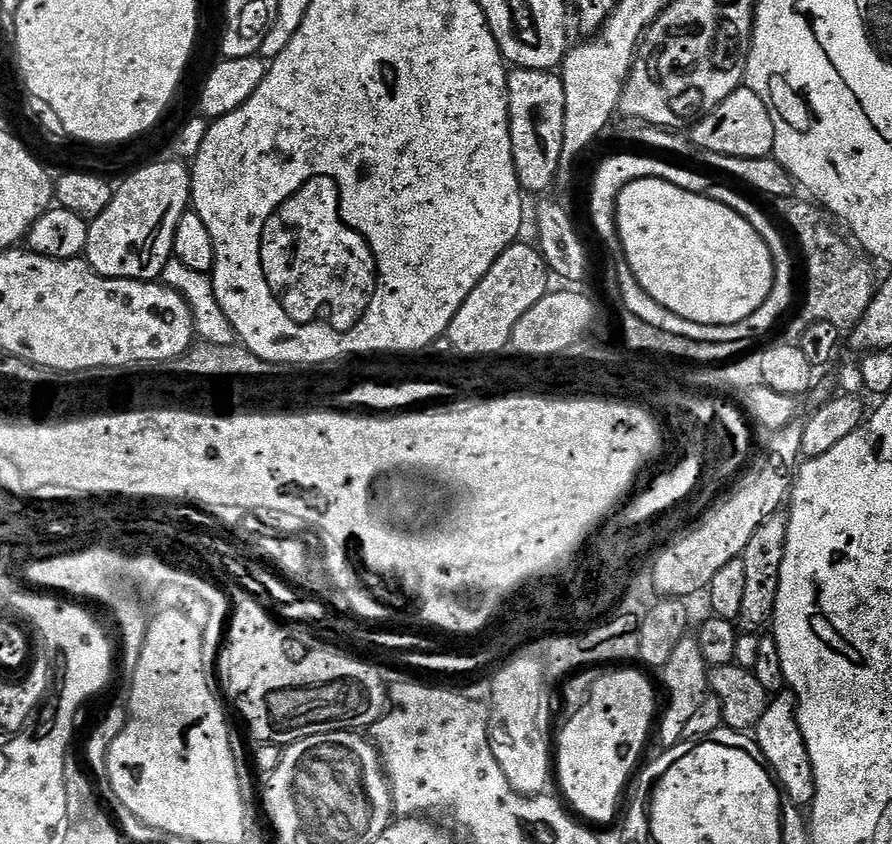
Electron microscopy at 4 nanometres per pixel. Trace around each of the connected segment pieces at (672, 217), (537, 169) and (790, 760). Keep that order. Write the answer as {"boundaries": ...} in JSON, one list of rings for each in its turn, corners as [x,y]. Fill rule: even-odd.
{"boundaries":[[[[635,180],[620,191],[616,203],[616,229],[620,235],[623,259],[628,259],[627,271],[642,286],[642,290],[658,306],[666,306],[678,318],[706,326],[730,326],[750,318],[766,294],[774,286],[774,262],[766,242],[734,210],[722,206],[711,195],[687,192],[668,180]]],[[[513,67],[508,73],[508,121],[510,146],[518,182],[525,193],[548,194],[557,183],[562,155],[563,122],[566,92],[561,77],[555,71],[543,72]]],[[[791,690],[775,693],[766,706],[766,714],[756,723],[754,729],[756,745],[762,750],[772,773],[780,782],[784,794],[790,797],[797,806],[811,805],[816,796],[814,782],[814,766],[810,762],[810,754],[798,726],[796,713],[796,695]]]]}

